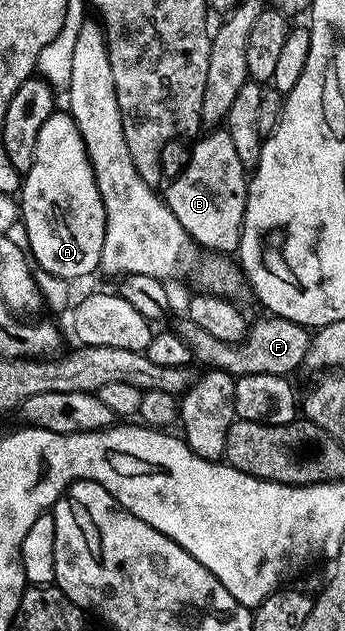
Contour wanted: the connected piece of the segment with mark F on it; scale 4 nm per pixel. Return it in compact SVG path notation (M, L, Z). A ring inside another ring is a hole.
M273 316L265 317L255 326L253 323L239 343L216 340L216 336L204 332L204 328L192 324L192 320L187 317L183 317L182 323L176 326L176 333L181 336L182 343L190 350L191 359L199 367L228 372L235 380L244 376L260 376L261 374L293 375L293 370L305 363L312 337L311 331L292 320Z

